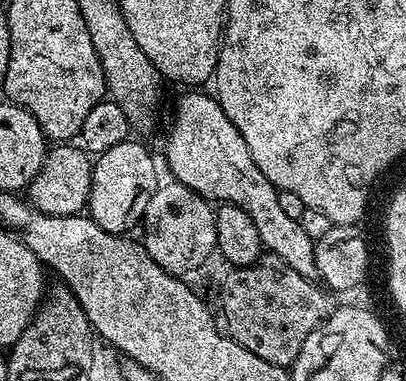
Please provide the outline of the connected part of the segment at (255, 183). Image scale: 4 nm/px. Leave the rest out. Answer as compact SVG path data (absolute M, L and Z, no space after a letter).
M200 89L185 92L176 103L168 140L164 143L164 159L172 170L171 178L204 199L233 203L238 209L246 209L250 221L258 228L258 237L262 237L265 252L282 257L290 269L315 280L314 240L306 237L299 219L292 219L283 211L276 186L266 181L266 173L254 165L254 157L250 157L250 149L246 149L242 133L234 129L234 121L226 117L222 105L211 94L203 95Z

